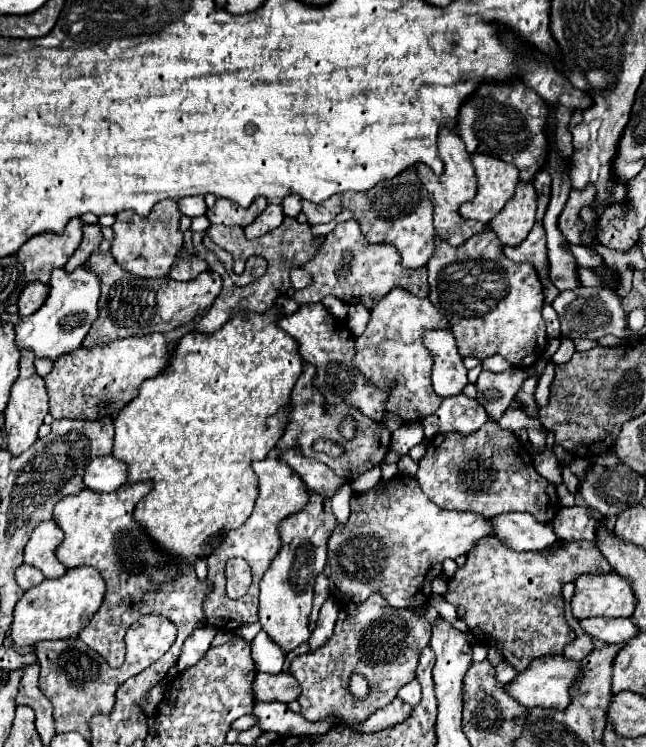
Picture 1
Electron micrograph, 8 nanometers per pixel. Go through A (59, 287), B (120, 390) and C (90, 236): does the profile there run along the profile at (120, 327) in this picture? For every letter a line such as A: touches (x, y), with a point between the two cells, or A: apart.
A: touches (97, 303)
B: touches (122, 338)
C: touches (90, 255)

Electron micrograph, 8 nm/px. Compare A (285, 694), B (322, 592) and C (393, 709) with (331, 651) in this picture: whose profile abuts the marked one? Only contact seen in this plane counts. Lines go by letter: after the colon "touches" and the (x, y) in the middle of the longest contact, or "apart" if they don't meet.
A: touches (297, 682)
B: apart
C: touches (375, 711)

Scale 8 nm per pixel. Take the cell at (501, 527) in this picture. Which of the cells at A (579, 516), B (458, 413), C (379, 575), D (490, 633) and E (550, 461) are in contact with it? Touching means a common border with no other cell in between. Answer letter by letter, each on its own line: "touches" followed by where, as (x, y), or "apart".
A: touches (553, 531)
B: apart
C: touches (490, 526)
D: touches (518, 550)
E: apart

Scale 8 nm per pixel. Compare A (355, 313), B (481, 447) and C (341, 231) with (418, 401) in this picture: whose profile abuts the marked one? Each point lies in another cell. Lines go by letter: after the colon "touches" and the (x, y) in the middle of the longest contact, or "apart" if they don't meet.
A: touches (366, 324)
B: apart
C: touches (402, 289)

